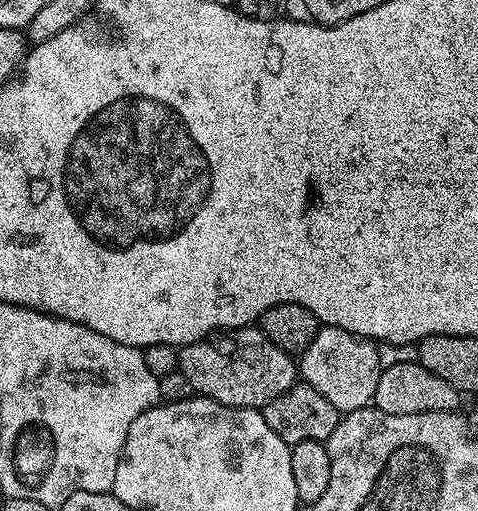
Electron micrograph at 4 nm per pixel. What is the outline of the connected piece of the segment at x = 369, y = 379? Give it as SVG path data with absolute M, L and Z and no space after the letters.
M320 325L317 336L313 336L313 344L309 344L298 359L297 370L306 385L317 388L333 408L348 414L362 406L372 405L380 372L378 350L379 346L369 338L359 338L341 328Z

